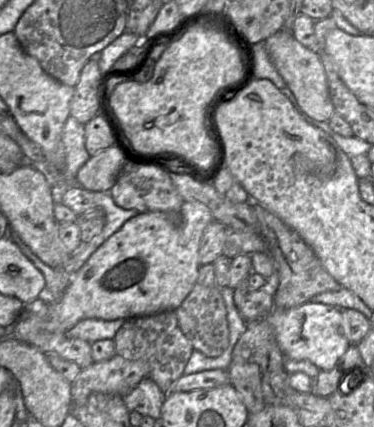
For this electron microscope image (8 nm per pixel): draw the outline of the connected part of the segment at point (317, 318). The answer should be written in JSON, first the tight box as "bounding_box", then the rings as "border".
{"bounding_box":[265,302,351,371],"border":[[[307,302],[287,309],[273,308],[265,318],[273,328],[277,344],[284,357],[292,360],[307,360],[320,370],[329,371],[351,345],[344,335],[343,309],[345,308]]]}

